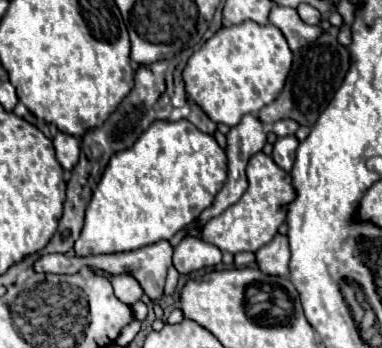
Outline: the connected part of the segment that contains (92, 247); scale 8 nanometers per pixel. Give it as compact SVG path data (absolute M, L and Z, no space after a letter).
M155 120L155 124L151 124L151 128L147 128L147 132L143 132L143 136L139 136L139 140L135 140L131 148L117 152L109 160L93 192L93 198L87 206L85 226L73 250L79 256L115 254L115 252L139 250L159 240L171 240L173 234L183 230L205 208L213 204L225 180L227 180L227 156L213 136L203 134L189 120L179 120L179 122Z

